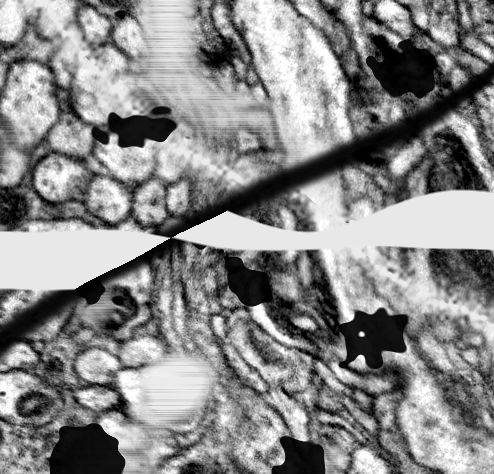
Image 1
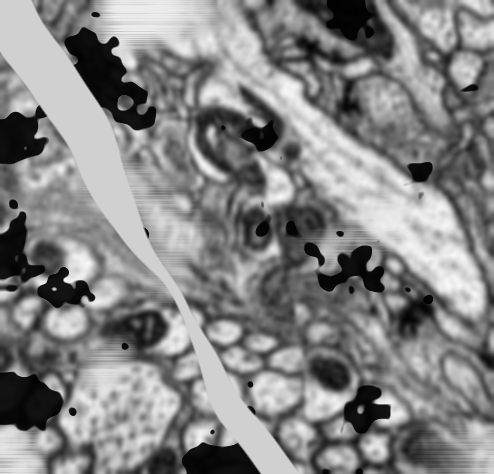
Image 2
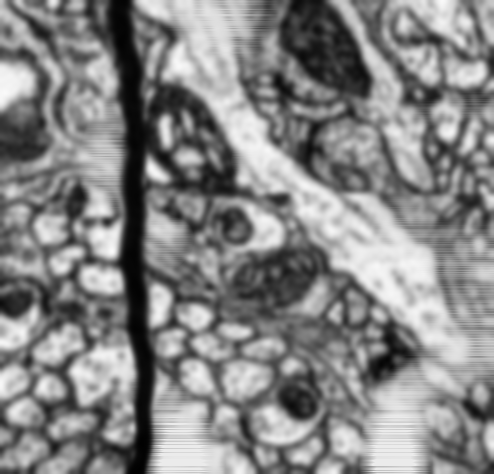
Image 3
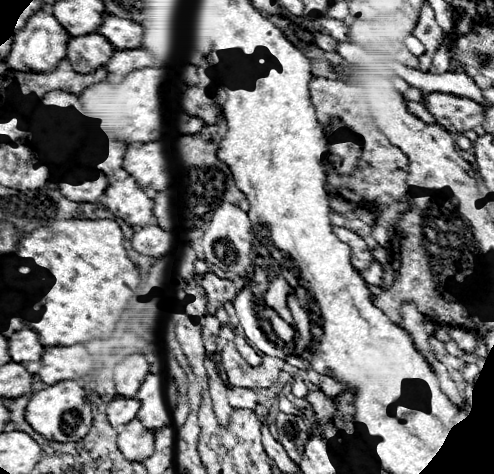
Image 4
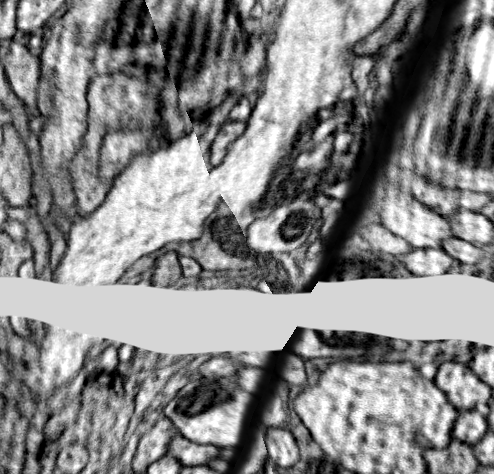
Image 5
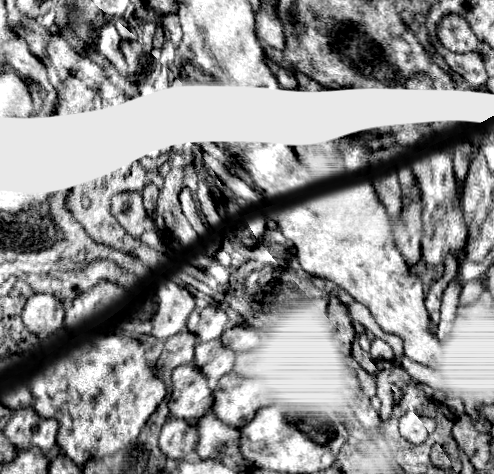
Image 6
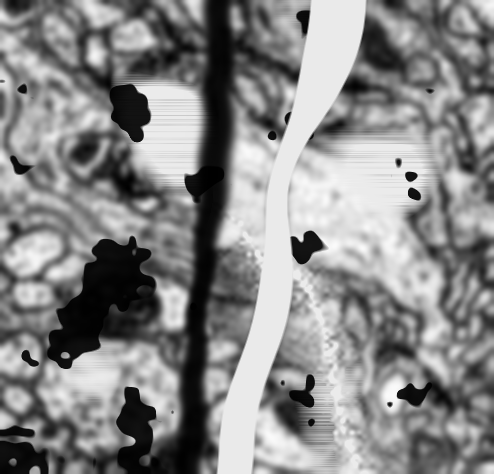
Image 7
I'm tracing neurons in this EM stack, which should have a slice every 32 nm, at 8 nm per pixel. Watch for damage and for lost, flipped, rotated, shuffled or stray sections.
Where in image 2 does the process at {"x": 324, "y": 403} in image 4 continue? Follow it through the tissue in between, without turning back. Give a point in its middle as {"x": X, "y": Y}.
{"x": 175, "y": 82}

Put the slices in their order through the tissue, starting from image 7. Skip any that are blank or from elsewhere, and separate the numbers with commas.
7, 6, 5, 4, 3, 2, 1

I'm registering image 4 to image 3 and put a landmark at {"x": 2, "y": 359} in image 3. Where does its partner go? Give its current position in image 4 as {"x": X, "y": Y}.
{"x": 24, "y": 399}

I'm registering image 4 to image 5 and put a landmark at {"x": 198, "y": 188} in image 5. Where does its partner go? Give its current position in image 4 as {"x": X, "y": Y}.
{"x": 268, "y": 192}

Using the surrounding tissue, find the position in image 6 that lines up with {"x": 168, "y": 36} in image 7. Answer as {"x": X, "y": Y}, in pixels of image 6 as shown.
{"x": 136, "y": 0}

